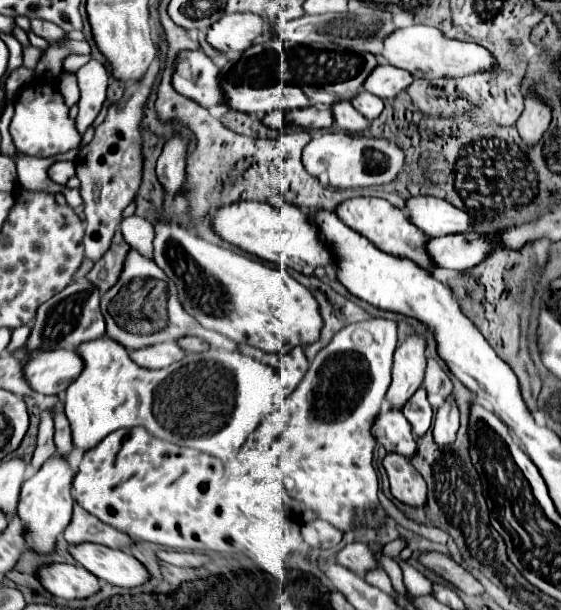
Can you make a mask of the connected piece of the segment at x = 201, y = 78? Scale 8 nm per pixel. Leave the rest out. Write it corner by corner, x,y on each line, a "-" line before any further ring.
181,51
175,59
173,89
203,107
225,103
217,91
217,65
203,51

